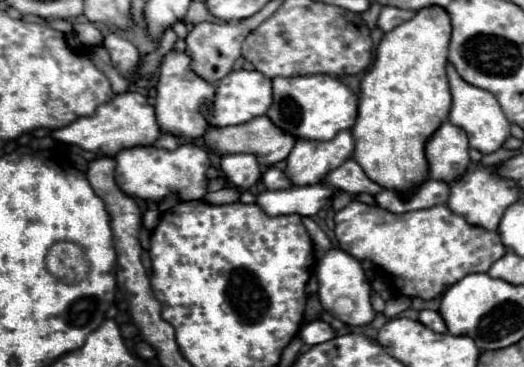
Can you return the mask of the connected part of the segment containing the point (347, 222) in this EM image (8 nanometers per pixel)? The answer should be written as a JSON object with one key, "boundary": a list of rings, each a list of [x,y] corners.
{"boundary":[[[353,200],[351,204],[347,204],[343,210],[335,214],[333,232],[341,250],[345,250],[347,254],[359,260],[369,260],[375,266],[383,268],[391,276],[393,286],[409,298],[431,300],[435,296],[441,296],[451,284],[459,282],[463,276],[473,272],[487,272],[489,266],[505,254],[505,246],[501,244],[497,232],[485,232],[483,228],[475,228],[467,224],[461,216],[453,214],[445,204],[415,210],[415,212],[393,214],[393,212],[387,212],[385,208],[369,206]]]}

